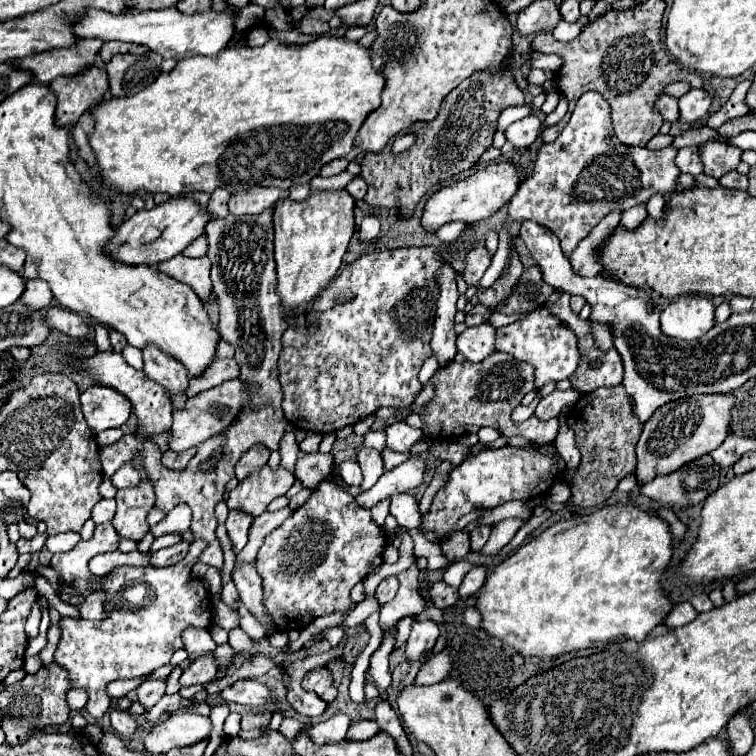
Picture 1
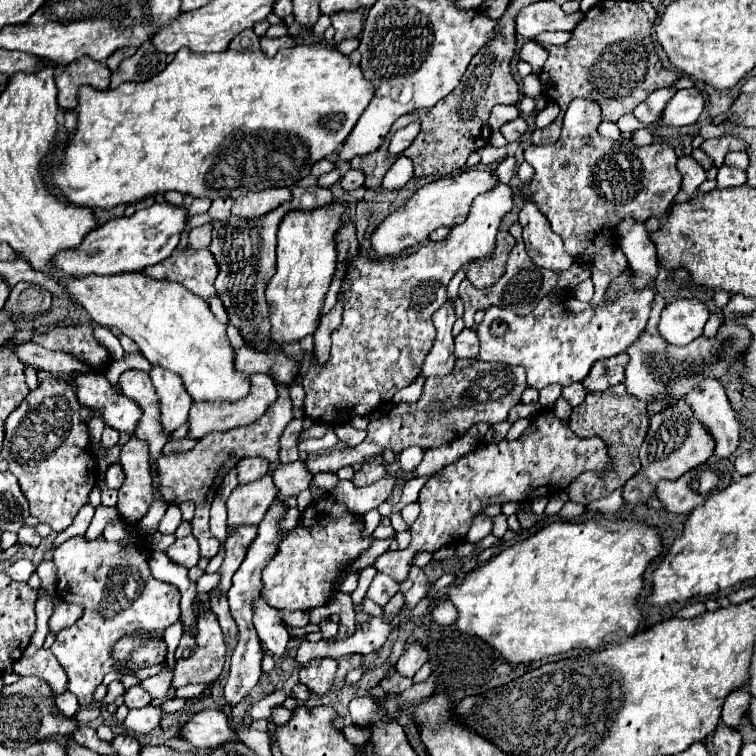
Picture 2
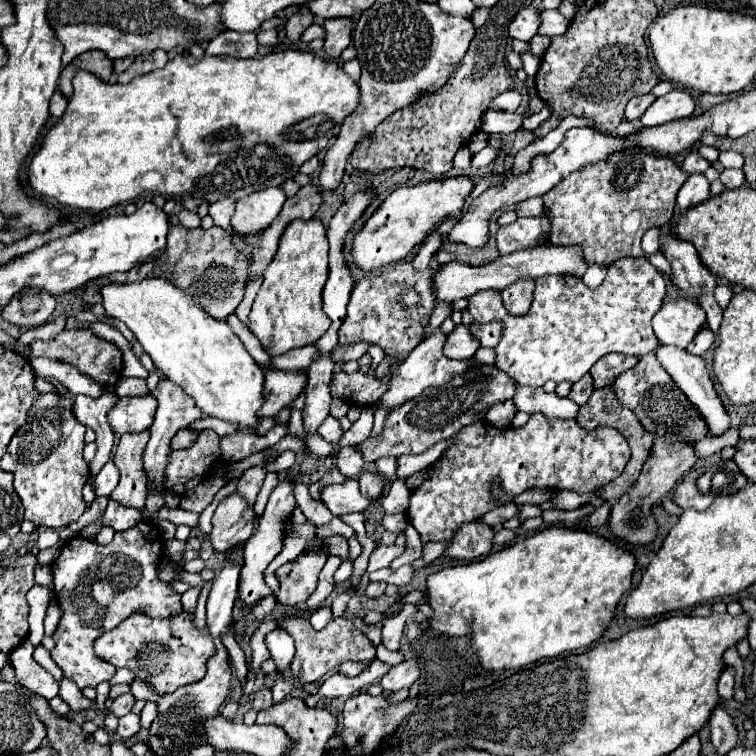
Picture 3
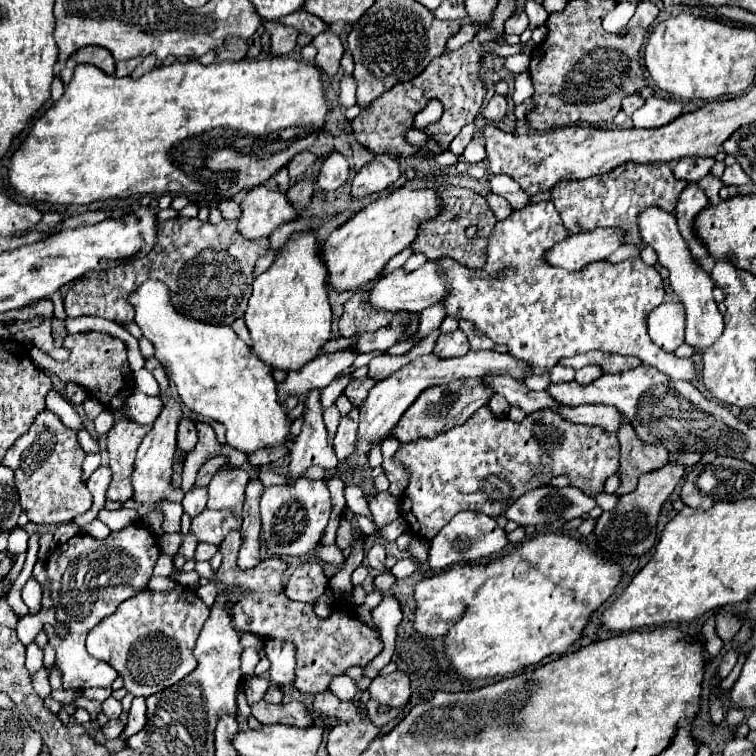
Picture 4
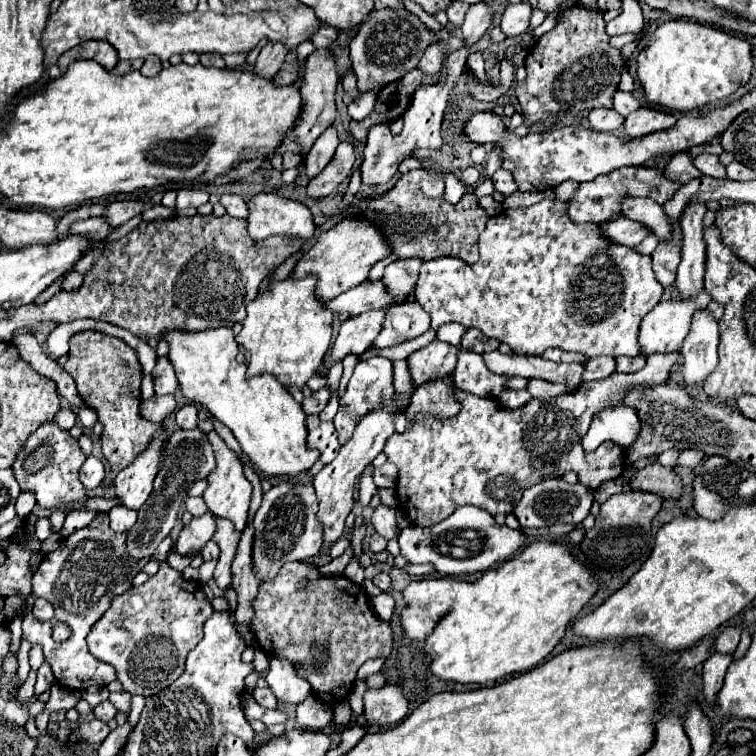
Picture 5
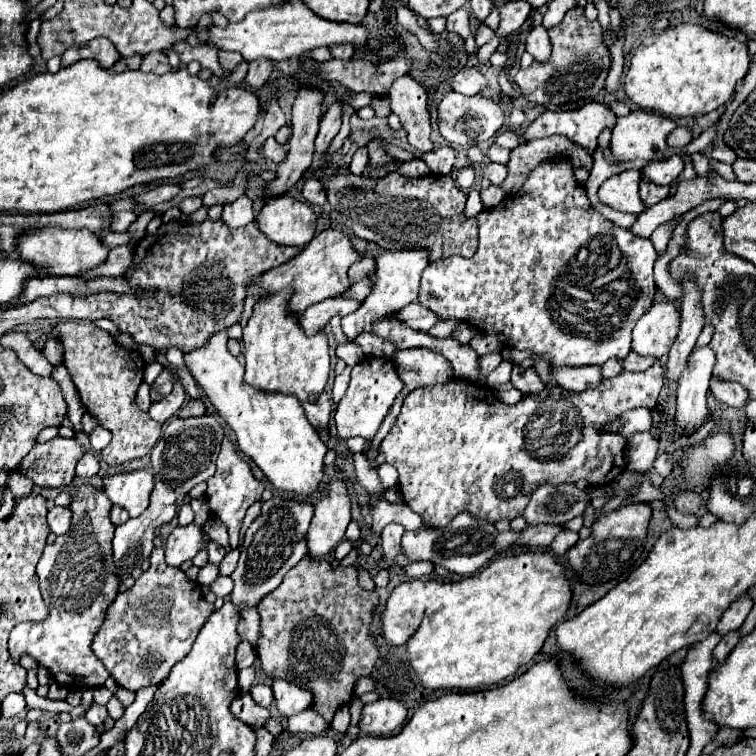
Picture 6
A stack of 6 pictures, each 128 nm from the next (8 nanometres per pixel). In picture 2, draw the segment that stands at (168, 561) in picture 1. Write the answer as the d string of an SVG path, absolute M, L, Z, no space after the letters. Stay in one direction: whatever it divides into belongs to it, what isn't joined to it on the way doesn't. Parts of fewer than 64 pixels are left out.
M186 536L186 538L178 538L168 550L166 556L176 562L182 564L186 568L192 568L198 564L200 560L200 550L198 550L198 542L194 536Z

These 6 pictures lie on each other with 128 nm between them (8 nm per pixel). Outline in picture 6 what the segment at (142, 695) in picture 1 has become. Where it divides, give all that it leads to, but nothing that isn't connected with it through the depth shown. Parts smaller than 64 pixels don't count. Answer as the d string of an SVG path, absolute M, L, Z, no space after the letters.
M94 702L94 704L90 706L90 710L86 712L86 718L88 718L88 722L100 726L100 724L104 724L104 720L108 718L108 710L106 710L106 706L100 706L100 704Z

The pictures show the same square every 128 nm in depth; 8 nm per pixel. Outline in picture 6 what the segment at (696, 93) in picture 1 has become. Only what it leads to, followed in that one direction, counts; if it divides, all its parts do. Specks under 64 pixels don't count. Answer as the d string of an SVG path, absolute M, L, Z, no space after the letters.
M634 110L614 126L610 152L618 160L656 160L666 150L666 136L674 128L672 118Z

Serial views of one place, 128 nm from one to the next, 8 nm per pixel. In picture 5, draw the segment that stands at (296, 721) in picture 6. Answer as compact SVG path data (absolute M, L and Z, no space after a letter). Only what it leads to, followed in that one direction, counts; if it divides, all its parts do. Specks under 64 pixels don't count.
M308 696L306 702L297 706L297 722L310 730L324 730L334 720L334 708L320 702L316 696Z

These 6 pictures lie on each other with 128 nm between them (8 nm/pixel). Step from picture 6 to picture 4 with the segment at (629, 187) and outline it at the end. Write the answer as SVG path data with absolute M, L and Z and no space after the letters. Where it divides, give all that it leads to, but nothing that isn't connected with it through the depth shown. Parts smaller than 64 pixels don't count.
M660 208L644 210L644 214L640 214L640 234L642 234L644 244L652 246L658 252L658 262L664 268L668 268L670 288L678 294L680 302L686 308L686 344L696 346L698 350L710 348L712 342L716 342L716 338L720 338L720 332L724 330L722 314L718 312L718 306L712 298L714 282L712 282L710 274L700 266L700 262L696 262L692 258L690 246L682 238L674 214L662 212Z

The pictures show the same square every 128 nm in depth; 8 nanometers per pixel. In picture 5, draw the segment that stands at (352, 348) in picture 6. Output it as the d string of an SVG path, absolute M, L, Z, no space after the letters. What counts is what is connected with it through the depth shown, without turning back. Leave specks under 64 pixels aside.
M350 354L350 356L344 358L344 362L342 362L343 374L338 387L339 398L345 393L348 382L352 376L352 370L354 370L356 364L358 364L358 356L352 356L352 354Z

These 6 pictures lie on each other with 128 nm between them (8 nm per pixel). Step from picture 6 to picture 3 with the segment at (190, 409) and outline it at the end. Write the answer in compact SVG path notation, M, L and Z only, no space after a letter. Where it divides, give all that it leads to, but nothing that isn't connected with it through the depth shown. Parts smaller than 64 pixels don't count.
M184 428L184 430L180 430L180 432L176 432L176 436L172 438L172 442L170 442L170 446L172 446L172 450L180 450L180 448L190 448L194 442L196 442L196 432L192 432L190 428Z

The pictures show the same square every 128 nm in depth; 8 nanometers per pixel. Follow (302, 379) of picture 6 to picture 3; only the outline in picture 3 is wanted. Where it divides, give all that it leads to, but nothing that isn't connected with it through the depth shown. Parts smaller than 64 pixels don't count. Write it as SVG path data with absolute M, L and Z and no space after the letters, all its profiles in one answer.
M292 220L280 236L274 260L264 272L262 288L252 304L250 332L270 354L284 354L314 344L326 330L328 318L322 312L322 288L328 278L328 240L322 220Z

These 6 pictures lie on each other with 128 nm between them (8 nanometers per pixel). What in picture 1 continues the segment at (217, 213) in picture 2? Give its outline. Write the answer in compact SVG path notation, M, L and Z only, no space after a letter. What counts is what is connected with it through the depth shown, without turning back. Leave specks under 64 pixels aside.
M216 188L216 190L212 192L208 210L212 212L214 218L224 218L224 216L228 216L228 198L230 198L230 192L228 192L226 188Z

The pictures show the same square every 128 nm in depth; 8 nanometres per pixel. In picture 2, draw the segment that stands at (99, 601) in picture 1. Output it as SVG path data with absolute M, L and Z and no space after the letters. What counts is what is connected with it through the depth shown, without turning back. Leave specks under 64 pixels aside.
M58 600L58 602L56 602L56 608L54 608L54 614L52 614L50 622L48 622L48 626L50 626L50 630L56 634L56 632L60 632L62 628L74 624L74 622L82 616L82 612L84 612L82 606L76 606L76 604L68 604L68 602L64 602L64 600Z

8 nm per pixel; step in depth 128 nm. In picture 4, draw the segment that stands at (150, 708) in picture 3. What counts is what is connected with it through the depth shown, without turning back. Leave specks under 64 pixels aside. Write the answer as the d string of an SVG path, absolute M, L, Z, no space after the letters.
M140 696L140 698L134 698L132 702L132 708L130 708L130 714L128 714L128 722L126 722L126 728L122 732L122 738L130 738L132 734L140 732L146 724L146 700Z

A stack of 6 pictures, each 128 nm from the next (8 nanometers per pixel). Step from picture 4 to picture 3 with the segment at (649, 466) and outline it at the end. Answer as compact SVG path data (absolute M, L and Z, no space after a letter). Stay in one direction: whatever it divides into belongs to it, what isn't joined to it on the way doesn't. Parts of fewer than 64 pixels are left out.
M608 386L608 388L594 390L594 392L590 394L588 402L580 406L578 416L576 416L576 422L578 422L578 426L582 426L584 430L594 430L594 428L598 428L598 426L610 426L610 428L618 430L618 432L628 440L628 444L630 444L632 458L630 458L630 462L626 464L622 476L616 478L616 480L612 480L612 482L608 482L606 486L600 486L600 488L596 490L598 498L602 498L602 500L606 500L606 502L610 502L610 504L616 504L616 500L618 500L618 498L628 490L628 486L632 486L632 482L638 478L640 468L642 468L642 464L644 464L644 460L648 458L648 452L650 452L650 448L652 448L654 436L644 430L644 426L640 424L640 420L636 418L636 414L634 414L628 406L620 404L620 400L618 400L614 388L610 388L610 386Z

